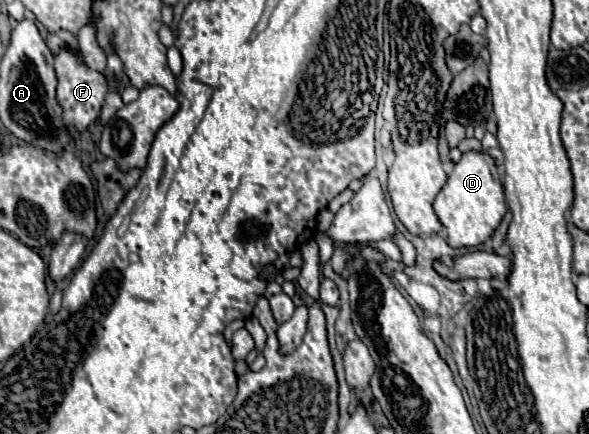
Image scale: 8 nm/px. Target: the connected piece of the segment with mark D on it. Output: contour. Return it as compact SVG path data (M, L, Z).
M474 151L464 153L454 165L454 171L448 175L448 183L436 195L434 211L448 231L450 247L476 247L486 243L508 211L502 193L502 177L492 157Z

